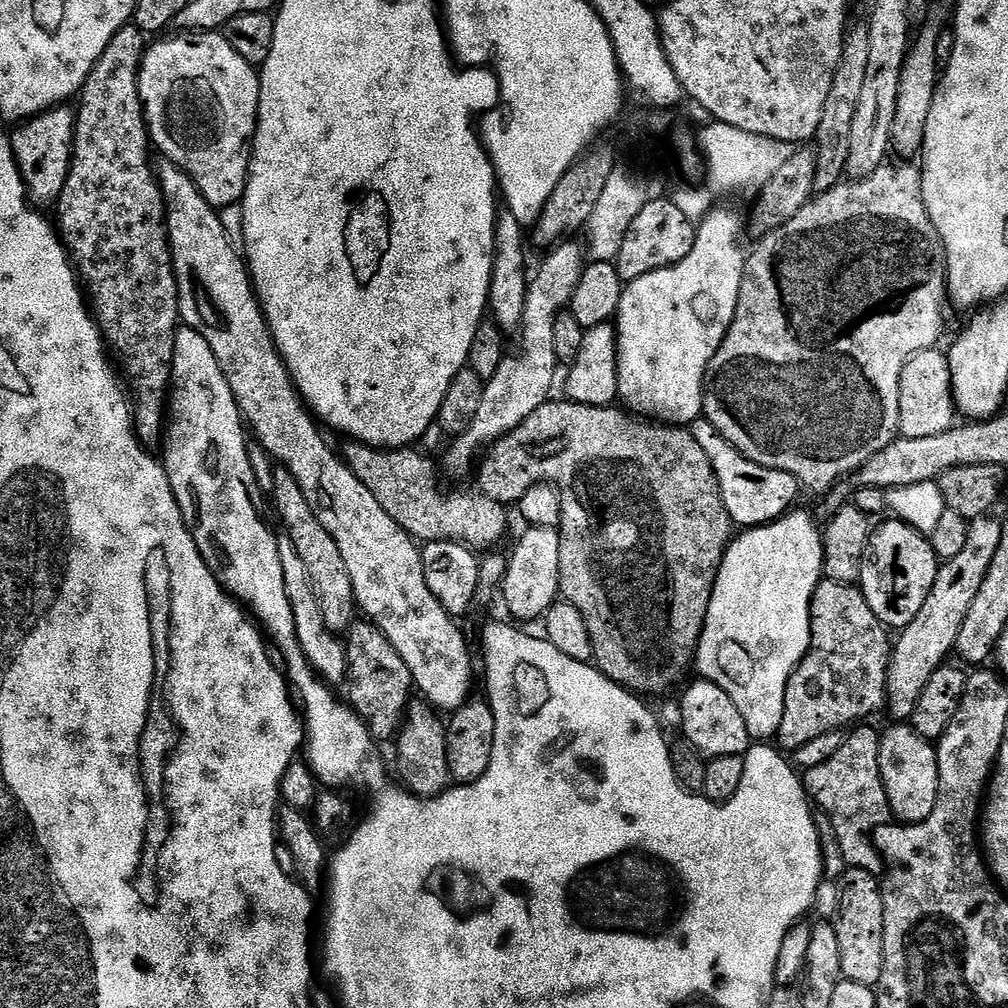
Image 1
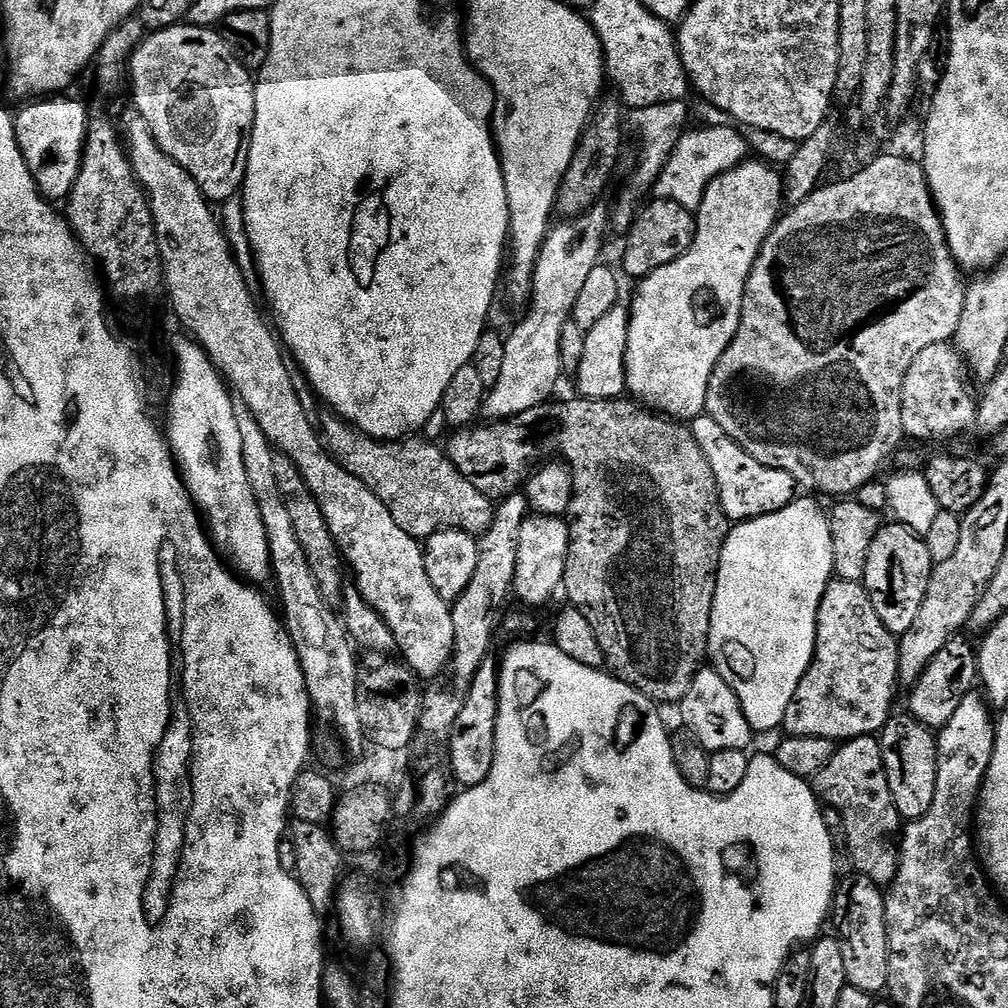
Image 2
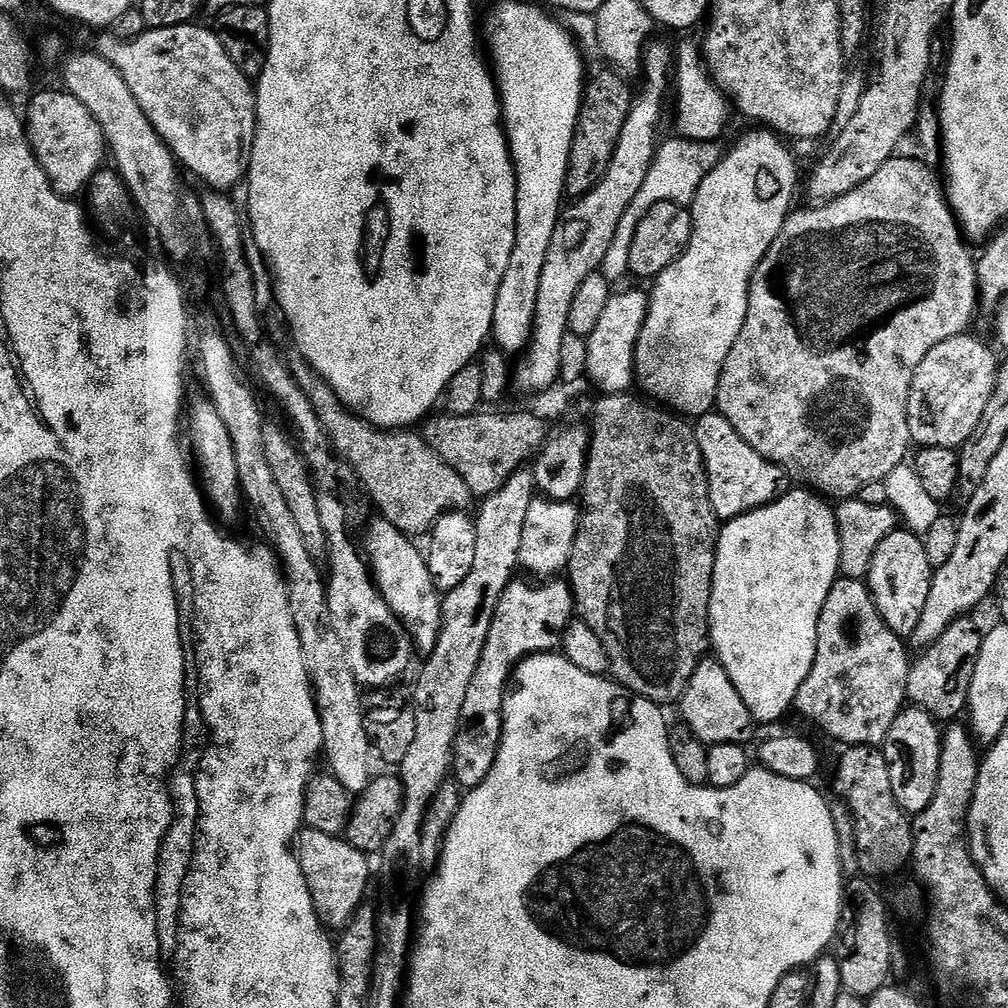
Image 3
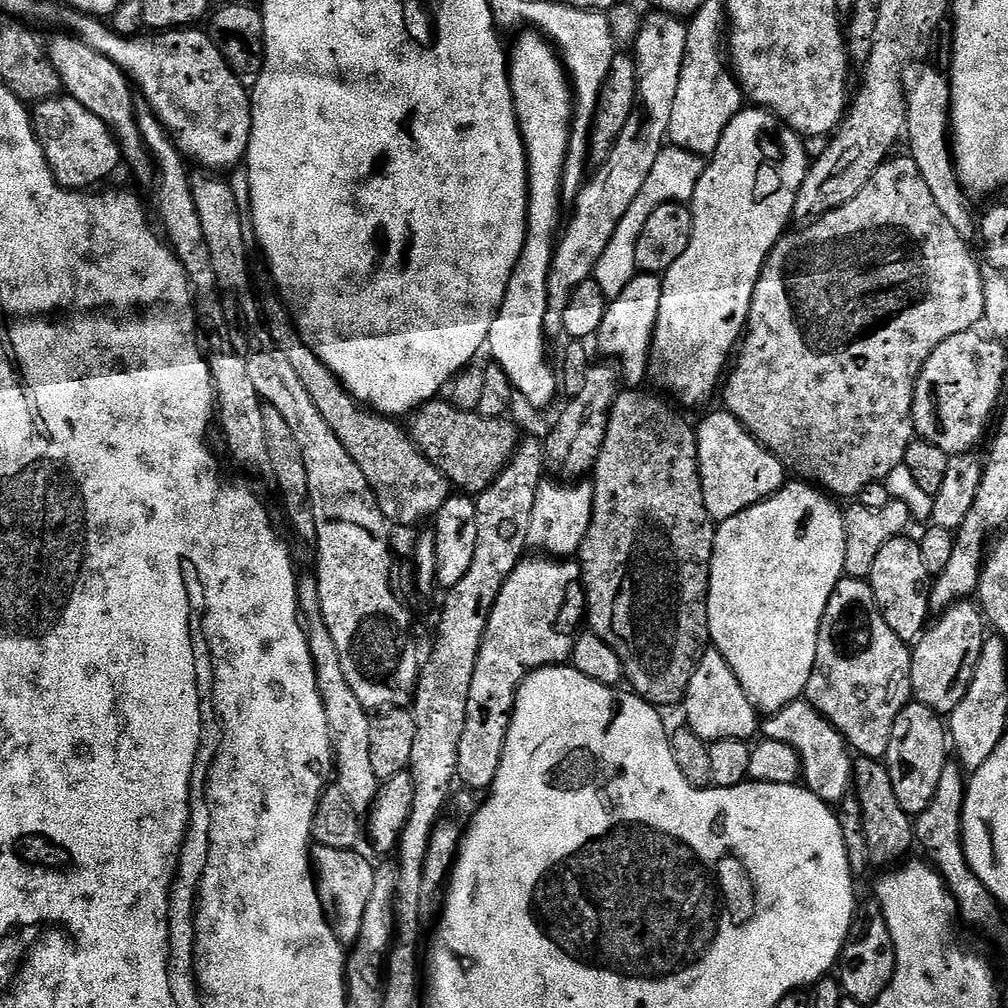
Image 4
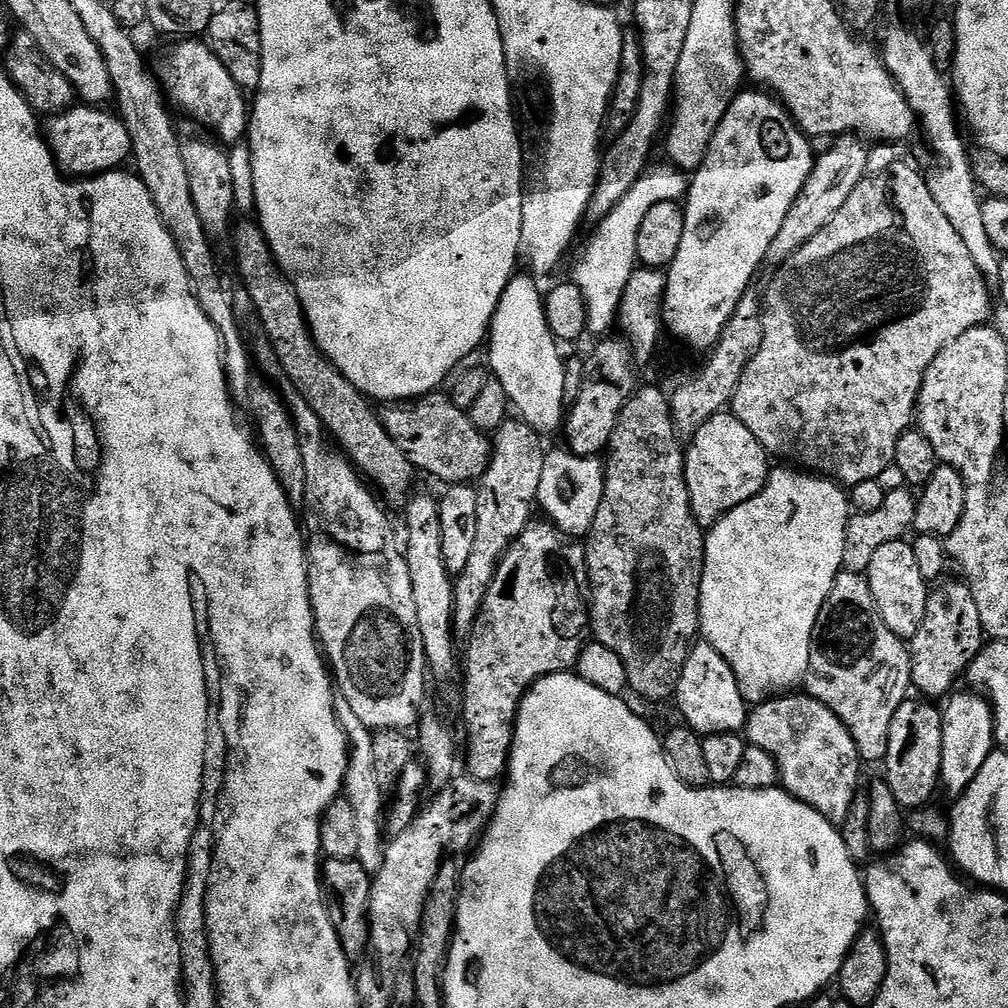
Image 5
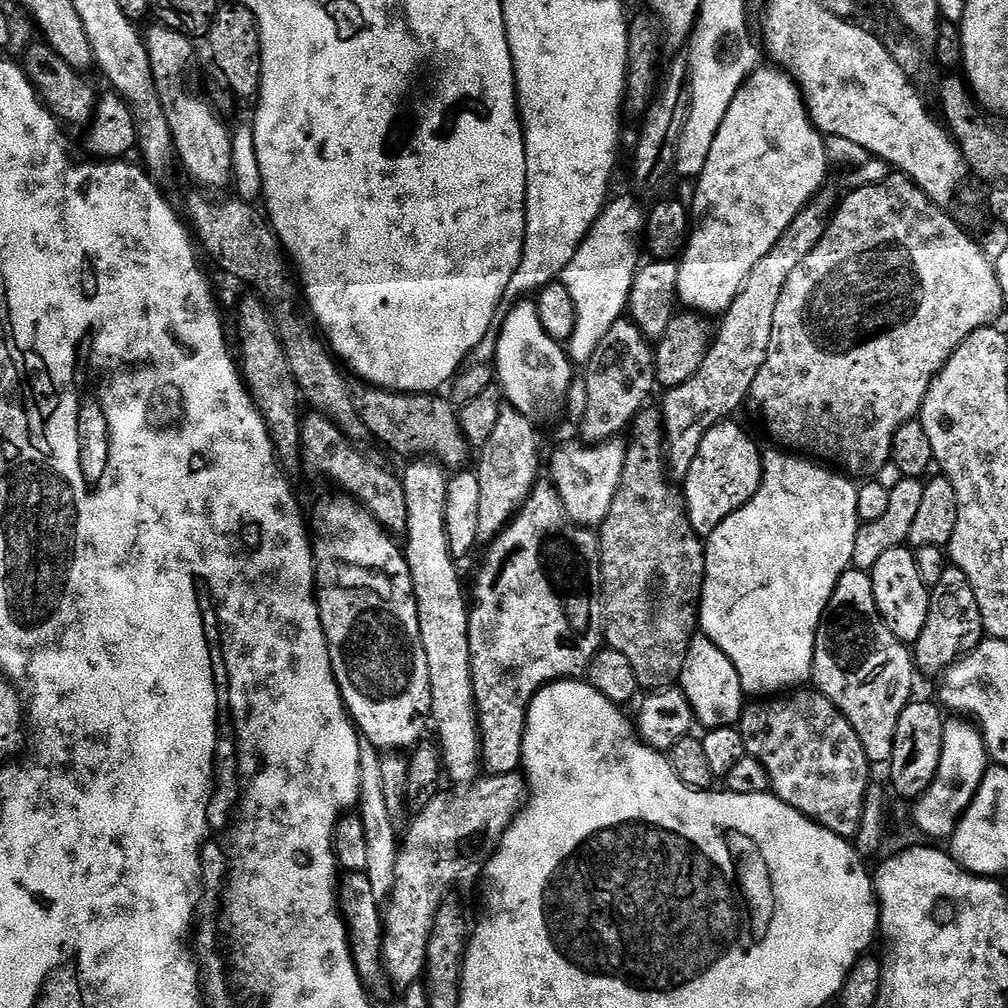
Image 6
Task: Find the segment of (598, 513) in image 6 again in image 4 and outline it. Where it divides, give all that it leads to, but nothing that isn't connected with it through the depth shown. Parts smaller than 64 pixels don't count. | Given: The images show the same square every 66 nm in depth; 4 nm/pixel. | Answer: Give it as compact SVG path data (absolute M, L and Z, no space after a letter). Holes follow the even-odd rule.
M556 478L541 480L534 498L534 511L530 513L529 545L553 558L575 557L586 538L586 530L590 530L593 506L591 483L561 482Z

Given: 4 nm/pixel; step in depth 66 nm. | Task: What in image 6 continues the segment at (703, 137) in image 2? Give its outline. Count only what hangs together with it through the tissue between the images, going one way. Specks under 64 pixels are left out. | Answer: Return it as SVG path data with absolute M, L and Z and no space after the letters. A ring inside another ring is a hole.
M628 196L609 199L602 214L588 231L588 236L578 246L578 254L566 266L562 282L574 298L576 321L574 334L566 341L566 351L576 366L587 365L598 350L598 342L606 338L606 330L625 315L632 283L641 267L642 233L646 219L645 209L639 208Z

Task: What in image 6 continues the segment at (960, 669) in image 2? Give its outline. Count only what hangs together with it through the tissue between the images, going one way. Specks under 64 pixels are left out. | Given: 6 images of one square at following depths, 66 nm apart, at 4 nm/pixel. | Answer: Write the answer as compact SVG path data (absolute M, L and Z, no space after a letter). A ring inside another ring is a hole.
M945 567L942 578L930 588L926 626L922 626L922 634L918 634L914 645L915 667L928 676L939 677L951 664L973 652L985 638L982 610L978 610L978 598L974 598L966 574L958 567Z

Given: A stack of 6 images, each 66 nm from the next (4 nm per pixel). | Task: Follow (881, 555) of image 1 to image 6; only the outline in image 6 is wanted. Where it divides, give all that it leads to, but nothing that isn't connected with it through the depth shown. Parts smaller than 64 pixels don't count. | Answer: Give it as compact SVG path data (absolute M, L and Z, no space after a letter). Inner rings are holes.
M908 546L889 550L874 562L870 575L874 582L874 602L878 602L886 626L890 626L904 644L915 645L918 634L922 634L922 626L926 626L930 610L930 585L922 582L922 574L918 574L915 551Z

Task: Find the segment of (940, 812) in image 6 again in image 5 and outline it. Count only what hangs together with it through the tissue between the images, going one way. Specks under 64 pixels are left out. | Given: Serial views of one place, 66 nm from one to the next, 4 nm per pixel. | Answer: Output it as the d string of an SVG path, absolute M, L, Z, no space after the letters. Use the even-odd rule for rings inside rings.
M972 690L967 691L957 691L947 701L949 704L943 705L942 708L944 729L942 730L940 782L943 791L948 791L952 798L959 798L970 786L970 782L974 782L978 770L982 770L982 762L986 762L986 758L994 750L996 738L996 722L991 703L983 695Z

